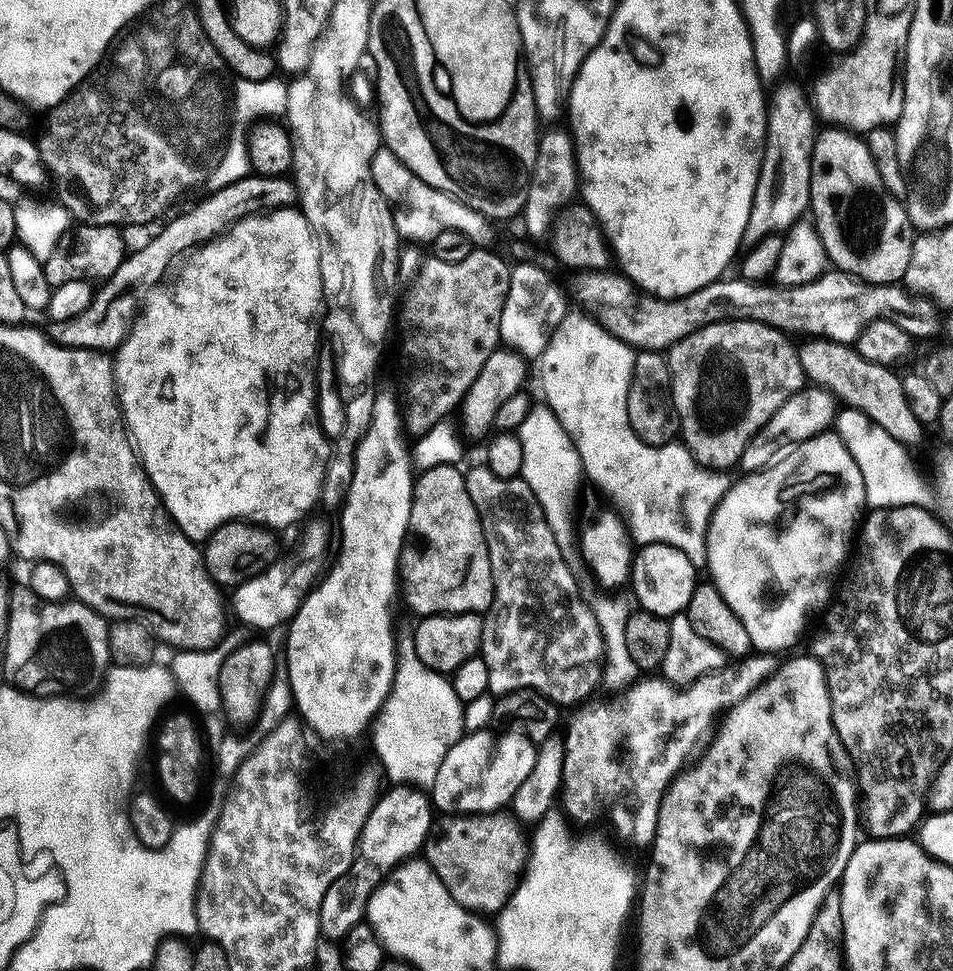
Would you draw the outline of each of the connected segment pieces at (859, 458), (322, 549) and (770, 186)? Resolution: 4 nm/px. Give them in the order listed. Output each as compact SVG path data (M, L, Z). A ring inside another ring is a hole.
M845 407L837 411L834 423L836 435L842 438L850 458L858 462L862 470L862 482L866 486L866 504L869 509L897 508L911 504L927 505L928 484L920 477L916 464L907 447L896 441L880 425L872 423L867 414L858 409Z
M311 520L303 525L304 533L300 536L300 545L297 546L293 556L285 555L277 559L276 563L271 564L262 574L236 585L230 596L230 608L231 611L233 608L239 623L260 632L278 626L283 627L295 616L305 596L321 579L326 561L329 559L328 543L331 540L333 543L334 532L333 529L332 532L328 529L326 521ZM324 559L326 559L325 564Z
M780 84L773 92L771 89L767 105L768 136L764 139L764 157L754 190L754 202L750 206L750 219L746 222L746 230L740 243L741 249L744 250L758 246L758 242L762 242L762 238L767 236L787 233L810 208L810 166L818 131L818 117L810 103L809 93L803 92L796 84Z

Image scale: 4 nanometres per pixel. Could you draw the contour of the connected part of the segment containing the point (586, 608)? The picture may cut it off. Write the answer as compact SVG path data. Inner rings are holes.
M487 466L467 469L464 472L466 490L470 494L470 502L480 515L484 537L488 543L488 553L490 554L490 570L492 571L492 605L488 607L484 616L484 629L482 630L482 642L480 643L479 656L486 662L486 670L490 670L490 682L488 683L489 693L493 697L505 696L508 692L517 692L523 688L533 688L535 692L541 692L546 699L553 700L557 706L564 704L583 705L588 695L601 685L602 682L602 661L604 659L604 639L600 634L600 627L592 613L591 603L587 599L580 597L580 588L576 585L576 576L568 569L569 561L560 553L558 542L554 538L554 530L546 522L546 514L530 486L520 476L514 478L498 478Z

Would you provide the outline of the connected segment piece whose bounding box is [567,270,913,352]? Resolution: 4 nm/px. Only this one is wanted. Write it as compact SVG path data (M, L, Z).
M616 270L576 272L573 277L567 288L571 303L610 330L614 338L641 352L664 352L682 338L694 334L694 330L727 320L757 320L781 332L797 332L801 338L833 340L846 345L851 345L872 320L889 320L902 326L902 330L912 324L913 293L899 283L869 284L839 270L825 270L814 282L789 288L772 282L721 278L710 282L710 286L702 286L702 290L694 290L694 294L673 300L641 292L627 276Z

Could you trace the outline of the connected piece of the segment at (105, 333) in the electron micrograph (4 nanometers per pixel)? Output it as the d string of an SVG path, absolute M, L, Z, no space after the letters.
M249 174L238 179L238 181L236 182L232 182L228 186L222 186L221 189L218 189L216 191L209 191L206 196L208 197L206 197L205 200L201 202L201 204L196 204L193 206L193 208L186 209L184 214L180 214L176 218L172 219L156 236L152 237L144 246L140 247L133 253L132 251L130 253L127 253L124 257L123 262L119 264L118 270L116 270L112 276L109 276L107 280L103 281L99 285L99 288L93 293L90 306L88 306L87 309L82 312L82 314L75 315L74 318L49 321L46 324L47 327L45 326L44 328L45 335L48 336L56 344L66 346L67 348L88 348L103 352L108 352L118 348L121 341L123 341L125 336L127 335L128 329L130 329L131 323L135 319L139 306L144 297L146 297L148 293L153 290L153 288L157 287L163 281L161 280L161 278L165 274L168 266L171 264L176 255L184 251L184 253L187 253L188 251L195 249L199 245L207 244L209 240L216 239L216 237L219 236L221 232L227 232L228 229L231 228L237 220L241 220L242 218L246 218L247 216L255 216L257 212L273 212L276 208L290 208L293 207L293 205L295 205L298 200L296 194L296 185L291 179L289 179L287 175L257 176L255 174Z

